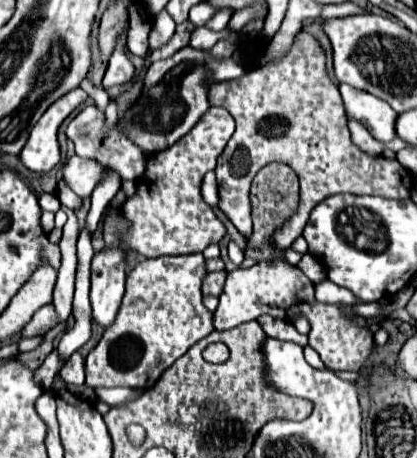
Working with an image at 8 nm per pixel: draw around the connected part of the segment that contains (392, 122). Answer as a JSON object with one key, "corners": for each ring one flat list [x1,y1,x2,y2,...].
{"corners":[[340,84,340,94,348,118,360,120,368,128,368,132,380,142,396,138,398,112,394,112,390,104,348,84]]}

